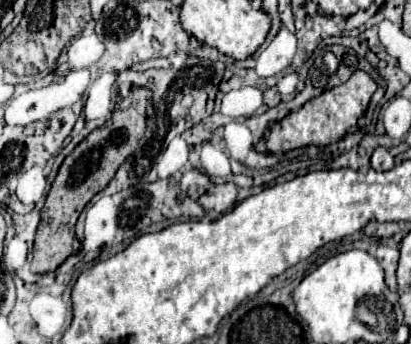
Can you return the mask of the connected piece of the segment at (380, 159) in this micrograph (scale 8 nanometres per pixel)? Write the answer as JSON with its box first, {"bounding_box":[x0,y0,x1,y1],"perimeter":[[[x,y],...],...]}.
{"bounding_box":[371,147,395,171],"perimeter":[[[377,147],[375,153],[371,155],[371,167],[375,171],[389,171],[393,165],[395,165],[393,155],[385,147]]]}

